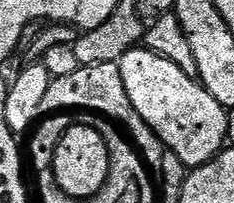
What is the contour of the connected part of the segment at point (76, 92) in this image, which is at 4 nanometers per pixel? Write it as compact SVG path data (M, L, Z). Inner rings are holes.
M116 63L80 65L77 71L73 71L73 75L54 78L41 107L47 115L59 113L62 109L88 109L91 113L103 113L99 115L122 126L126 136L138 146L144 158L150 159L154 153L164 152L163 142L147 126L145 119L137 115L133 103L129 103L129 91L125 91L125 79L121 79L121 71Z

